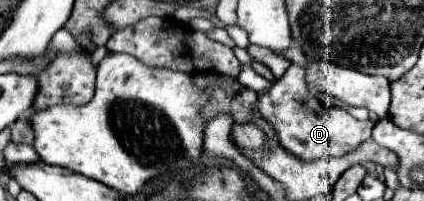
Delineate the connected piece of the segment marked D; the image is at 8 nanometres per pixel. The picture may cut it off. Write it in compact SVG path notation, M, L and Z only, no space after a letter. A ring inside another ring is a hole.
M293 65L285 71L281 79L277 79L269 89L259 93L257 99L259 115L273 127L279 143L287 153L293 153L301 161L317 161L321 157L343 157L345 153L357 149L371 137L373 123L357 121L345 109L325 107L319 99L311 97L305 85L305 69Z

